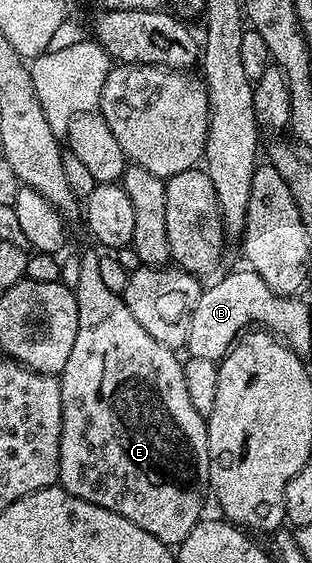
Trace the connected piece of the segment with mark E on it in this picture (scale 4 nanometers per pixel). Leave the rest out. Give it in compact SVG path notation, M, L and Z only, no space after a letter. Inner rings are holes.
M94 254L80 257L81 270L74 288L78 303L78 335L66 367L58 374L62 391L59 488L86 503L106 507L142 527L163 545L178 547L202 519L204 496L210 493L208 422L186 391L184 361L134 319L123 296L104 282Z

